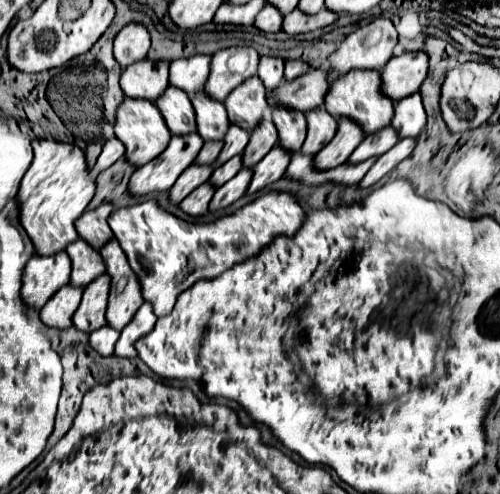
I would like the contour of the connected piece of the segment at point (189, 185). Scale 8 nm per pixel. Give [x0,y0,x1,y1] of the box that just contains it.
[170,165,214,203]

